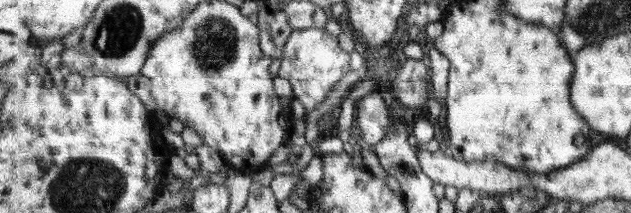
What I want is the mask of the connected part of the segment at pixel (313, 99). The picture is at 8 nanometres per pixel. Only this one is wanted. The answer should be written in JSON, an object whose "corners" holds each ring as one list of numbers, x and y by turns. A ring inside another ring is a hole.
{"corners":[[322,29,296,30,286,42,278,75,288,80,294,97,303,104,305,112,314,110,332,92,336,82,351,70,351,54,338,46,338,38]]}

